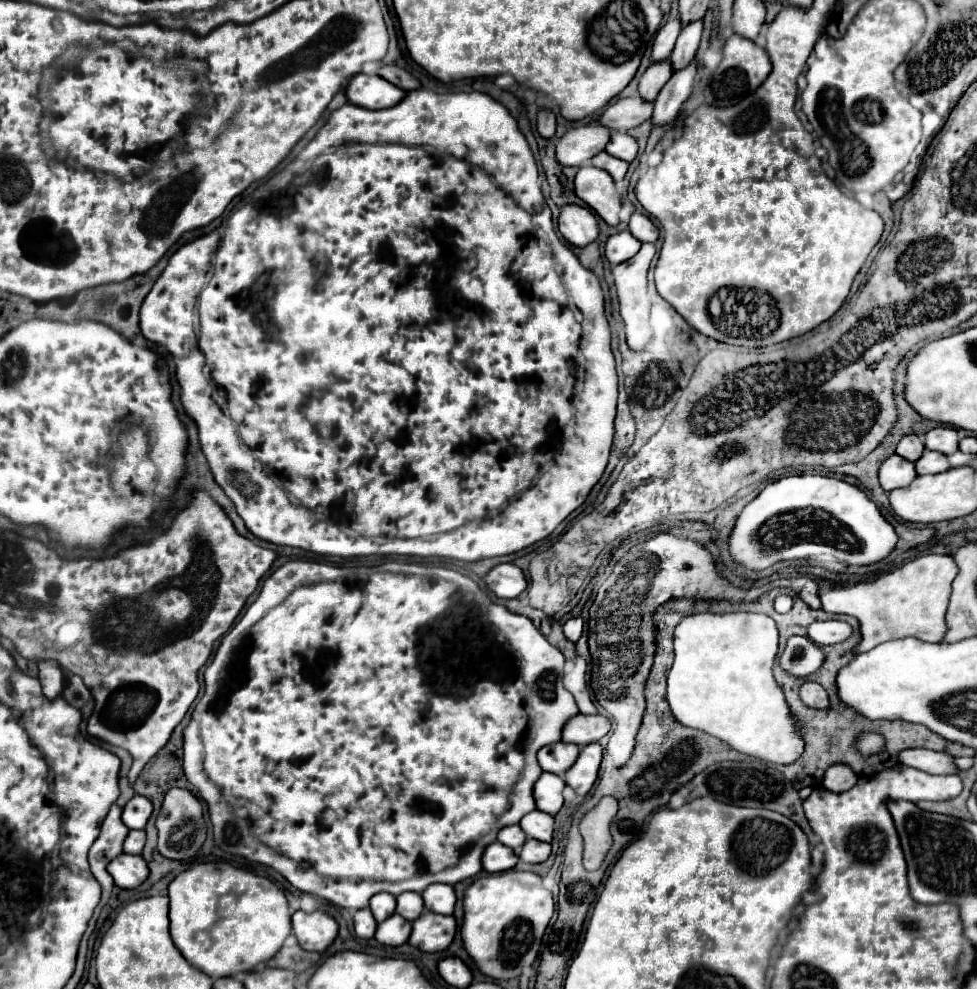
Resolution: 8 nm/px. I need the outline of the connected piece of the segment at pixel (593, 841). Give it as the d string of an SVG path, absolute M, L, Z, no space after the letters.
M605 798L579 824L584 842L583 865L587 870L597 870L612 846L610 824L617 808L615 798Z

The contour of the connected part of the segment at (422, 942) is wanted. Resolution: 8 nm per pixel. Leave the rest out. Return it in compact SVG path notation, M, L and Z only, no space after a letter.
M425 912L413 922L413 932L409 944L421 952L443 952L449 948L457 932L457 922L453 916L439 916Z

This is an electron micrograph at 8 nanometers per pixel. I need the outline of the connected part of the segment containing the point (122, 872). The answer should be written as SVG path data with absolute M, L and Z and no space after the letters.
M119 854L109 866L107 866L109 874L113 876L115 884L119 888L131 890L141 886L149 872L147 872L147 862L141 856L131 856L131 854Z

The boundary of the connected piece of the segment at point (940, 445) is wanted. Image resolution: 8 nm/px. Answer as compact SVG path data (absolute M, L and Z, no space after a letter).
M937 426L937 428L931 428L927 434L925 434L925 448L929 450L937 450L941 454L953 454L959 446L959 436L957 436L957 430L951 428L951 426Z

